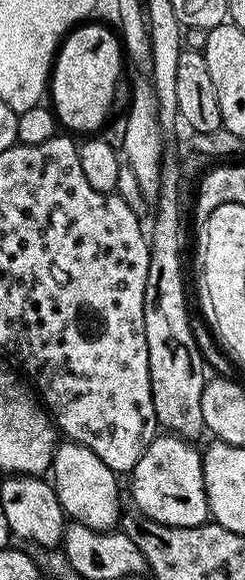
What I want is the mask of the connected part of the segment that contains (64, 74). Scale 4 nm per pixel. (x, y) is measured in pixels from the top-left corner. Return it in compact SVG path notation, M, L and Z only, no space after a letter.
M81 24L63 38L50 74L51 108L59 124L73 129L68 130L73 134L92 135L95 129L104 129L116 97L116 84L120 81L120 61L116 56L122 53L121 38L104 25L92 24Z

